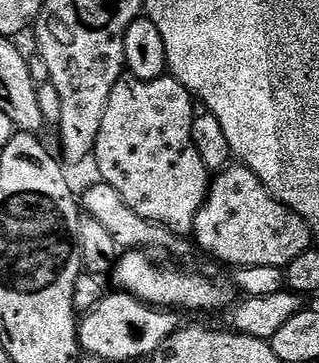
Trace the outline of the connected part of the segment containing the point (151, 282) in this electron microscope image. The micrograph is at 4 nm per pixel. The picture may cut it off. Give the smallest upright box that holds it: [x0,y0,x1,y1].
[111,249,235,313]

